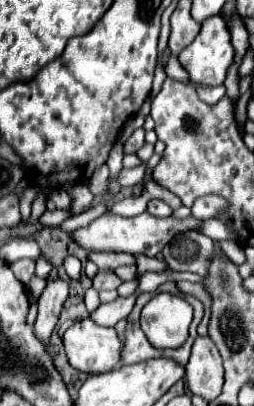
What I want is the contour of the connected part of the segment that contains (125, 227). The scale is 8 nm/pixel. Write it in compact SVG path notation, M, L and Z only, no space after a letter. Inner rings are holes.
M111 212L95 218L87 228L79 228L73 232L73 240L77 246L89 250L89 252L129 252L129 254L145 254L145 256L157 256L163 246L175 236L185 230L197 230L199 220L193 216L185 220L175 220L173 216L169 218L155 218L149 212L143 212L133 218L123 218L115 216Z

